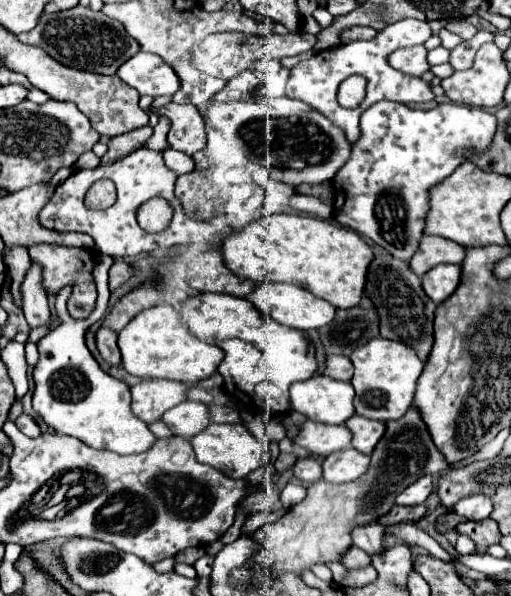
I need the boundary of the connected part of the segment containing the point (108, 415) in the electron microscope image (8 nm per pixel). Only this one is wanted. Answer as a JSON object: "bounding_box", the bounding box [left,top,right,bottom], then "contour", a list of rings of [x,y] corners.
{"bounding_box":[32,255,156,455],"contour":[[[102,255],[98,265],[94,267],[94,283],[98,289],[98,299],[90,317],[74,319],[68,313],[66,301],[72,291],[70,287],[64,287],[56,295],[56,311],[62,323],[50,335],[44,336],[36,343],[39,360],[38,365],[34,367],[36,397],[32,397],[32,407],[42,417],[42,421],[56,433],[76,437],[94,449],[132,455],[132,453],[142,453],[150,449],[156,437],[150,433],[146,423],[142,423],[132,415],[128,385],[110,377],[100,369],[100,365],[88,351],[84,335],[86,329],[92,323],[100,321],[108,309],[108,299],[110,299],[108,269],[112,261],[114,259]]]}

